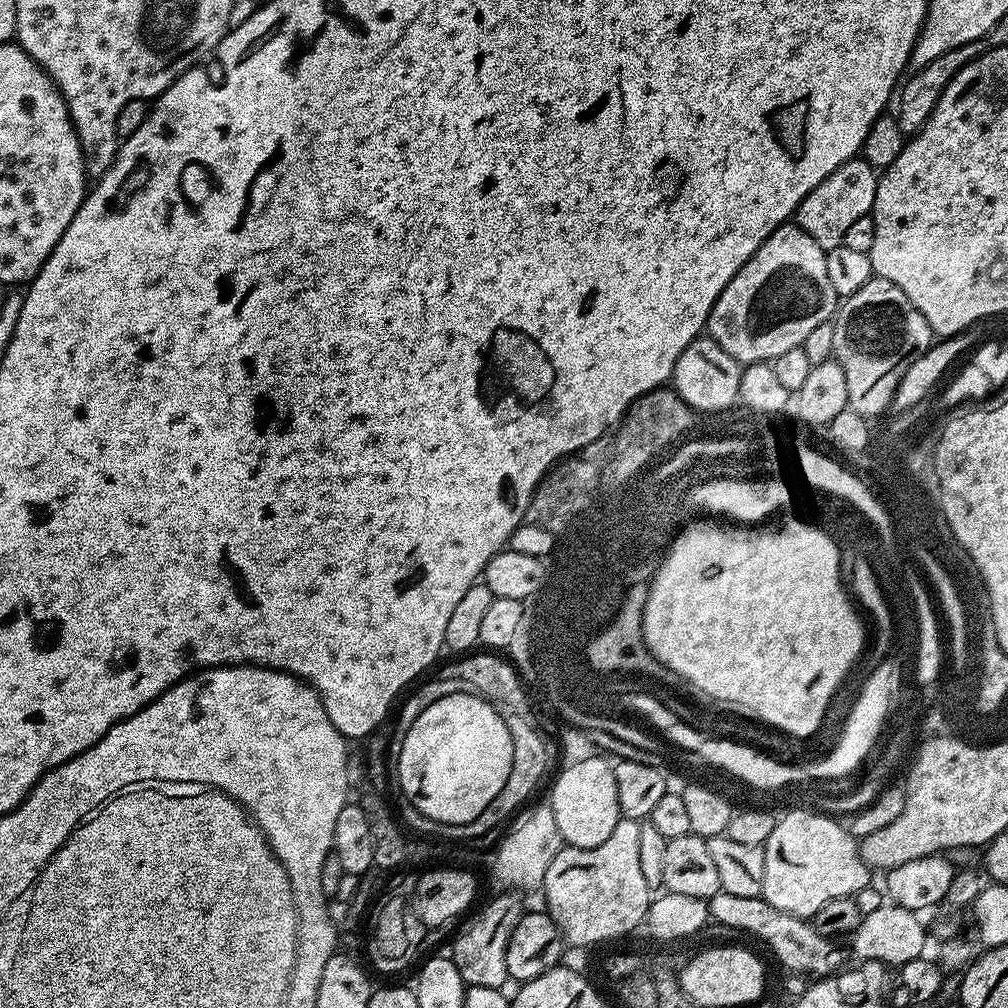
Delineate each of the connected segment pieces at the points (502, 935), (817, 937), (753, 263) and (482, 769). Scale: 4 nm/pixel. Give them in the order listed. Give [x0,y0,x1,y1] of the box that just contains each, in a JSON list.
[[450,895,526,988],[708,892,845,978],[707,222,838,366],[398,696,514,820]]

